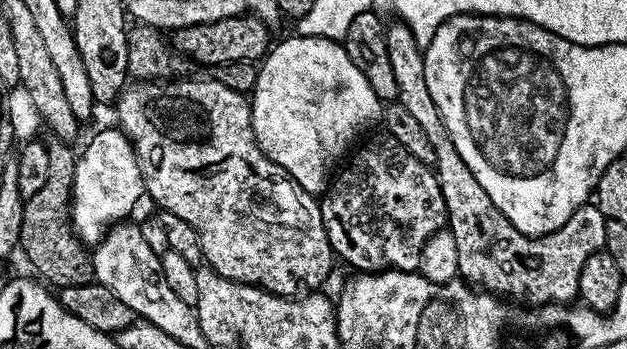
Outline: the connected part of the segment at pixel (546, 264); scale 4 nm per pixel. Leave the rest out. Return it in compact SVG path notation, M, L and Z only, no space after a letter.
M394 24L387 25L387 46L389 47L389 63L393 66L393 75L397 75L398 100L419 120L425 135L429 135L429 143L435 152L433 168L436 177L439 178L441 195L445 199L447 225L453 239L457 239L459 277L480 290L502 295L504 298L516 297L519 303L526 303L531 307L550 306L551 301L555 301L554 303L574 302L579 295L581 267L585 267L585 259L589 259L589 255L606 250L607 217L600 211L598 205L588 203L577 211L573 211L571 218L560 229L547 233L543 237L530 237L517 231L517 227L513 227L513 223L509 223L509 219L505 219L502 211L495 206L493 199L489 199L489 195L485 195L485 187L481 187L481 183L477 183L473 171L469 171L469 167L465 167L465 159L461 159L461 155L457 155L457 147L453 147L453 139L441 119L441 111L437 111L437 103L433 103L433 95L429 95L429 86L425 83L423 49L417 43L417 39L413 39L413 31L408 25Z

